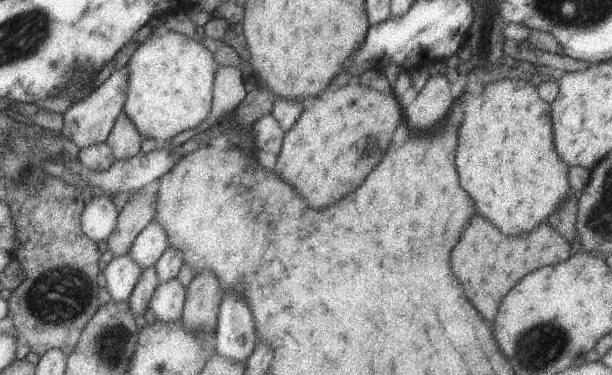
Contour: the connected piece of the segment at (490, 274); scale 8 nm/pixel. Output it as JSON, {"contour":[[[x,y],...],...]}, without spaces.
{"contour":[[[475,215],[465,225],[463,235],[453,249],[451,265],[459,283],[463,285],[465,281],[465,295],[469,301],[487,321],[493,321],[499,309],[499,301],[519,283],[519,279],[539,269],[541,265],[547,267],[564,262],[570,258],[569,249],[575,249],[573,243],[567,243],[565,237],[555,231],[548,220],[525,235],[510,236],[501,233],[483,215]]]}

